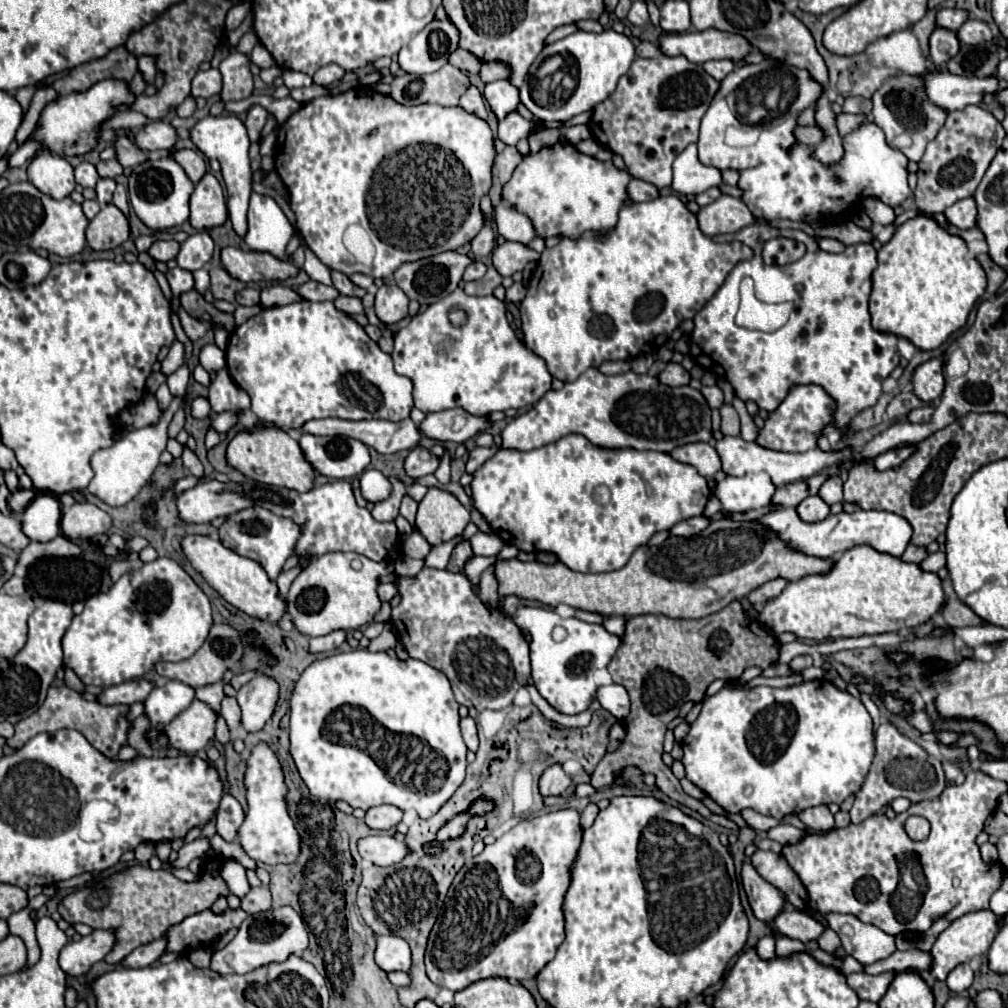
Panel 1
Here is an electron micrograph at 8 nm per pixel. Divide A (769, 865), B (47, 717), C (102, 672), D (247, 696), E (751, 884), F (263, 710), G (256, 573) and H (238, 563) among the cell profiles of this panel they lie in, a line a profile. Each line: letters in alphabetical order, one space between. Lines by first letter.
A
B
C
D F
E
G H

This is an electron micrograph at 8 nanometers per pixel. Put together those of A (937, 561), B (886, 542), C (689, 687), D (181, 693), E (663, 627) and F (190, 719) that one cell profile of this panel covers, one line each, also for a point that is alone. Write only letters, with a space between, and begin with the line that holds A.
A
B
C E
D
F

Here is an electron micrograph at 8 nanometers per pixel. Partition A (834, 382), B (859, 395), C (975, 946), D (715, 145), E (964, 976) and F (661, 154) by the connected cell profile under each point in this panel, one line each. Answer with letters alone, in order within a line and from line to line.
A B
C
D
E
F

